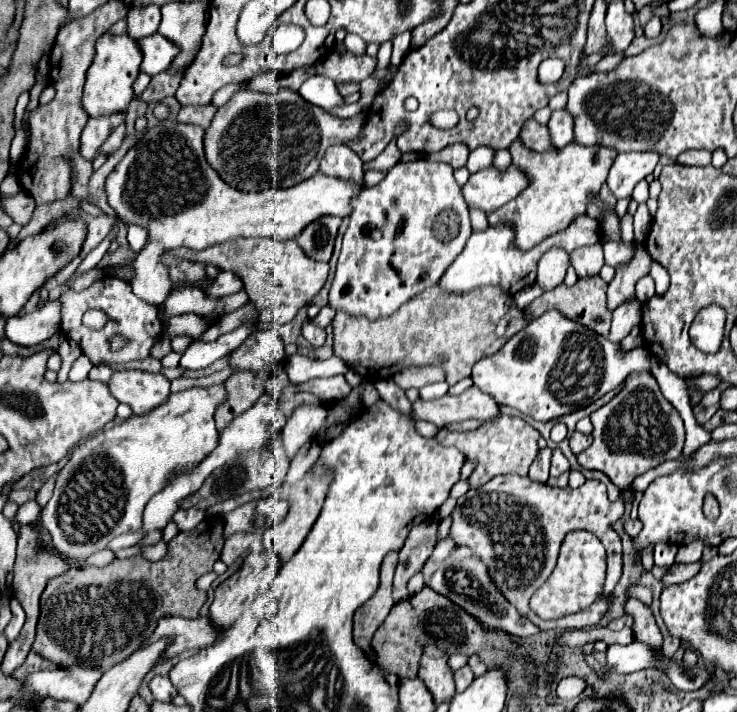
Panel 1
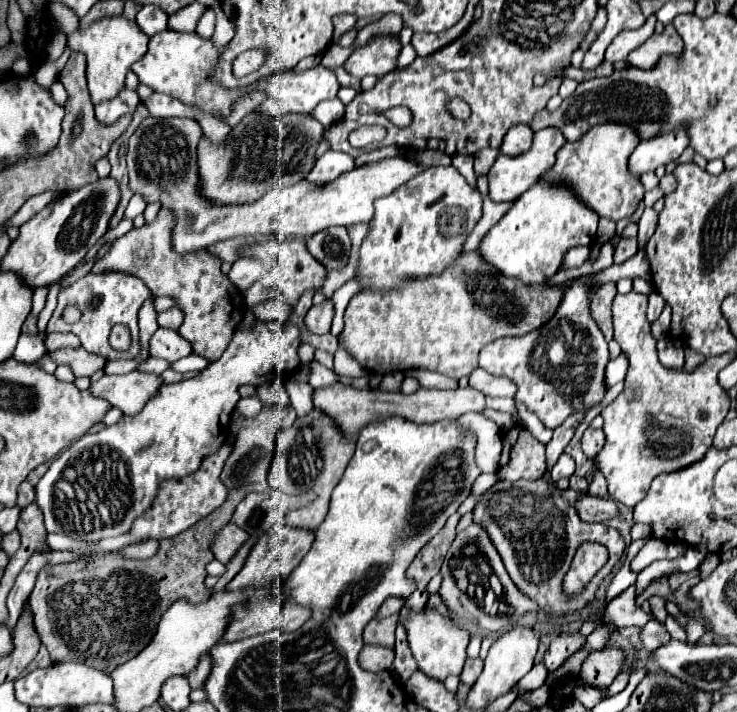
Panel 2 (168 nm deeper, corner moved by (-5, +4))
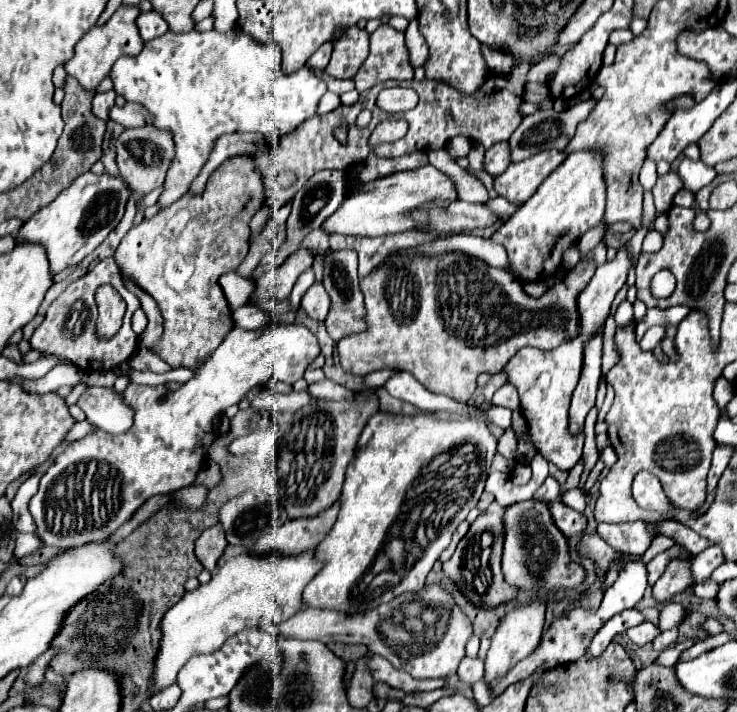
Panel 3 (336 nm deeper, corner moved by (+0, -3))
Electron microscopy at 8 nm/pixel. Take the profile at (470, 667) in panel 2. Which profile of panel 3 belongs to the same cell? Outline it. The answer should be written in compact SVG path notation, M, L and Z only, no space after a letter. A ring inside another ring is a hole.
M464 657L460 667L458 667L458 677L462 683L466 685L474 685L482 679L484 675L484 663L480 659L470 659L470 657Z

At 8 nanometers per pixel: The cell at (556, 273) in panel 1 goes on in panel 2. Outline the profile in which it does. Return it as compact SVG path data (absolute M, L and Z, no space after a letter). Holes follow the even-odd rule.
M575 246L565 254L565 260L561 268L571 268L571 266L581 266L591 254L591 246Z

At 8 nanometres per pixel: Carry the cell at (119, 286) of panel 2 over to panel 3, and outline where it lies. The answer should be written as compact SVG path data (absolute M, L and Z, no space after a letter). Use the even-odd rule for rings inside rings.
M114 257L102 259L94 269L90 269L84 277L80 277L78 281L74 281L72 285L68 285L68 289L50 305L42 325L34 331L30 343L34 349L38 351L46 351L46 353L54 353L60 357L70 359L74 365L78 365L82 371L100 371L100 369L114 369L118 367L118 363L126 361L132 357L132 353L138 347L138 335L132 331L130 319L134 315L134 311L140 307L140 299L126 289L124 285L124 277L114 261ZM102 285L112 285L122 299L126 301L128 309L122 321L122 327L118 329L118 333L114 337L102 339L96 335L96 319L98 319L98 307L96 307L96 289Z

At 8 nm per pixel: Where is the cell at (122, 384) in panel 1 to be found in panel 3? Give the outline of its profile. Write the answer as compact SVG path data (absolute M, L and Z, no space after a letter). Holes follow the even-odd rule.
M88 387L78 399L78 405L86 413L86 419L106 433L124 433L132 427L132 407L124 403L124 395L116 393L112 387Z

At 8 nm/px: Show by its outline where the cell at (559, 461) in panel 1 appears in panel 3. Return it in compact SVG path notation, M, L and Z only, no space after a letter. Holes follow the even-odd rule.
M548 477L548 479L544 481L544 485L536 491L536 499L554 501L554 499L558 499L558 493L560 493L560 483L558 483L554 477Z

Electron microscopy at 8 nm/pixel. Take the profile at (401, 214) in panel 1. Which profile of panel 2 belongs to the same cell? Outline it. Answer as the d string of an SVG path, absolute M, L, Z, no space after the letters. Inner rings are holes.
M431 166L423 176L397 188L393 196L377 200L375 218L359 250L361 282L367 290L389 290L413 278L441 274L461 254L463 242L481 218L481 206L481 194L453 166Z

